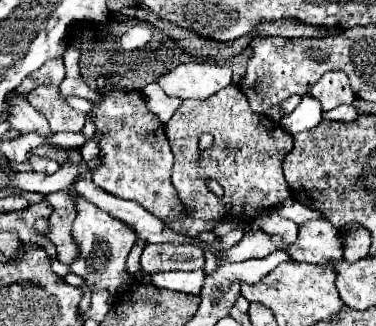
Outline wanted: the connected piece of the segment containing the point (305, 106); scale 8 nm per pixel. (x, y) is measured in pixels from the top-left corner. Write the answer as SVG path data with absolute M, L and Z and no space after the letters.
M302 96L302 102L298 104L298 108L294 112L290 112L288 116L284 116L280 120L280 126L284 130L288 130L290 134L298 134L302 130L310 130L310 128L318 126L318 122L322 122L320 102L316 98Z

